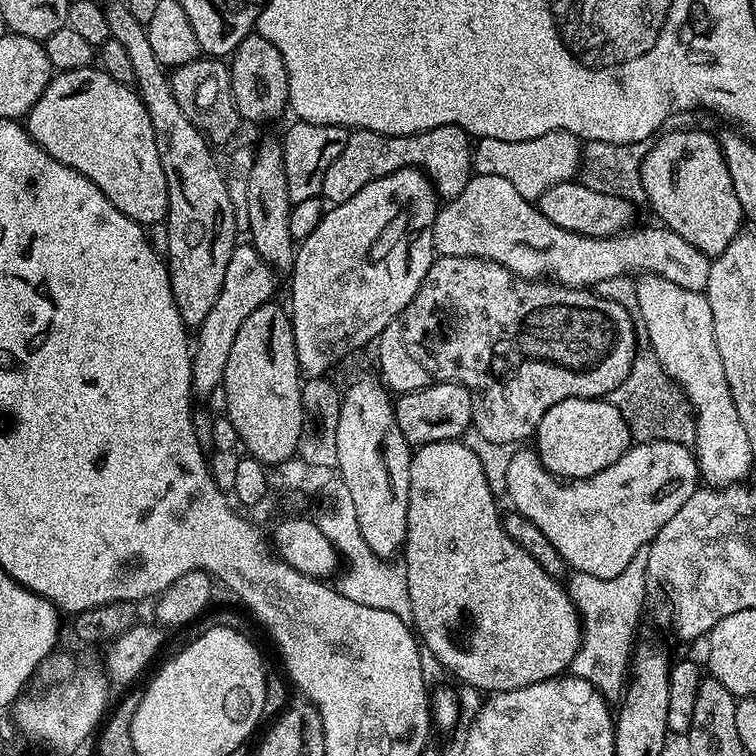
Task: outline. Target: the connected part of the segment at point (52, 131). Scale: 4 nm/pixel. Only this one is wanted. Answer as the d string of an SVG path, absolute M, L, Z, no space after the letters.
M98 66L56 72L46 86L42 98L34 102L28 111L26 127L32 141L50 158L62 162L72 168L73 173L84 180L94 182L122 214L126 214L135 224L149 226L165 219L168 215L168 187L166 174L162 170L162 158L158 158L158 142L154 134L154 126L150 126L150 114L146 114L146 106L140 101L140 95L129 85L114 82L110 74L103 72Z

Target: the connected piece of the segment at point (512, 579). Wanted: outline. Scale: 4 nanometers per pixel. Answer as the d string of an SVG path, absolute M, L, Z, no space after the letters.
M463 439L443 440L419 445L413 451L410 462L410 506L408 507L408 525L402 549L402 563L409 583L410 603L413 606L415 631L422 641L423 647L434 654L437 665L448 672L453 672L461 681L461 685L474 688L481 694L518 690L522 686L534 686L534 682L549 680L567 673L572 666L572 659L580 653L580 613L576 611L574 602L568 596L567 587L557 577L546 574L510 534L506 534L502 523L501 509L496 509L497 493L488 485L486 474L482 470L482 462L478 462L478 454L464 444Z

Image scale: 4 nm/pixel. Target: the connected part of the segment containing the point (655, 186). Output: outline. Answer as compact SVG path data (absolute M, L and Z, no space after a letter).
M699 126L673 128L657 135L651 147L645 151L640 167L646 204L656 211L656 216L660 219L657 221L663 227L686 238L690 246L702 250L702 254L709 258L718 257L730 245L731 240L742 232L740 224L745 223L744 211L738 202L738 194L734 194L734 182L730 182L730 170L726 170L726 158L719 139L703 132Z

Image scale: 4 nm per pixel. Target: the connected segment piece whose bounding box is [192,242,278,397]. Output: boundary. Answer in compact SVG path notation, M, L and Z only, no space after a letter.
M237 243L236 249L230 254L230 263L226 265L226 279L222 282L218 299L194 336L192 391L197 397L208 396L223 385L226 361L230 359L230 349L234 346L234 338L242 322L246 322L246 318L250 318L258 306L269 303L275 297L272 295L276 292L276 280L277 273L256 253L251 243Z

